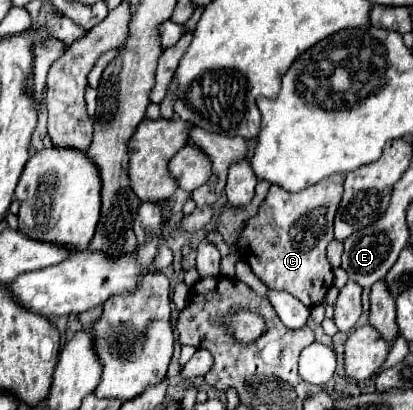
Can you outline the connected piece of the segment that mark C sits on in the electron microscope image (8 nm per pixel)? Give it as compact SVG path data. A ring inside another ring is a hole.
M336 174L294 194L270 186L258 214L244 224L236 242L238 256L250 264L252 272L266 286L288 290L308 308L318 306L334 282L332 266L326 260L326 246L334 238L332 220L342 198L342 184L344 178Z

